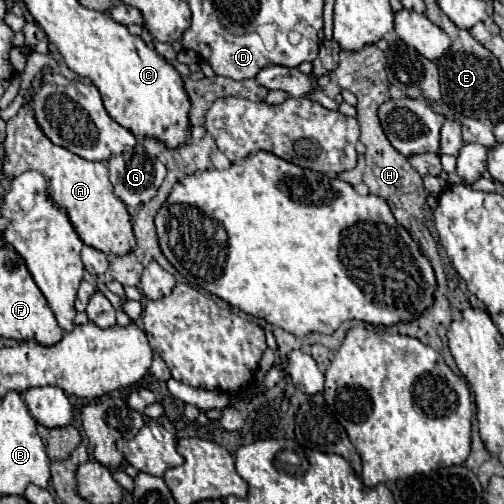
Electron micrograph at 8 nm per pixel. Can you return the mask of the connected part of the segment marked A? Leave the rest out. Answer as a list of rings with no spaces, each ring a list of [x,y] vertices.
[[[29,104],[21,106],[17,116],[7,122],[3,160],[3,172],[7,176],[17,176],[27,170],[37,170],[49,180],[49,196],[69,214],[69,220],[83,244],[113,256],[125,256],[135,250],[131,216],[127,212],[127,206],[115,196],[115,192],[111,192],[107,166],[103,162],[83,160],[77,154],[51,144],[43,132],[39,132]]]

